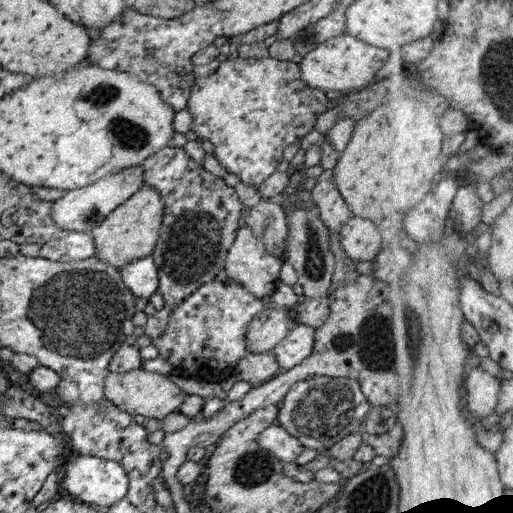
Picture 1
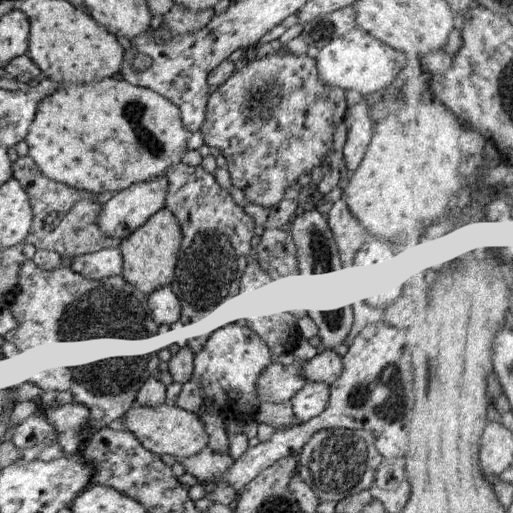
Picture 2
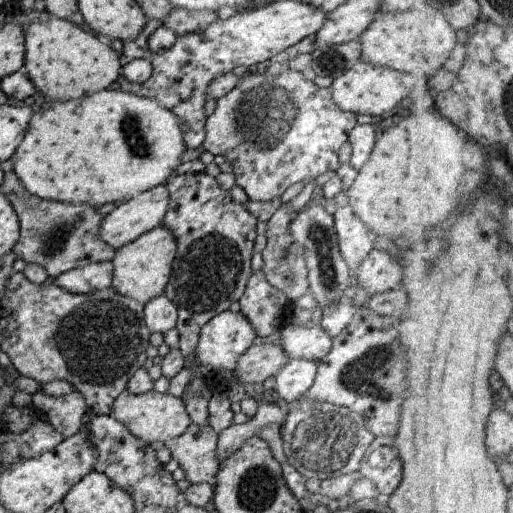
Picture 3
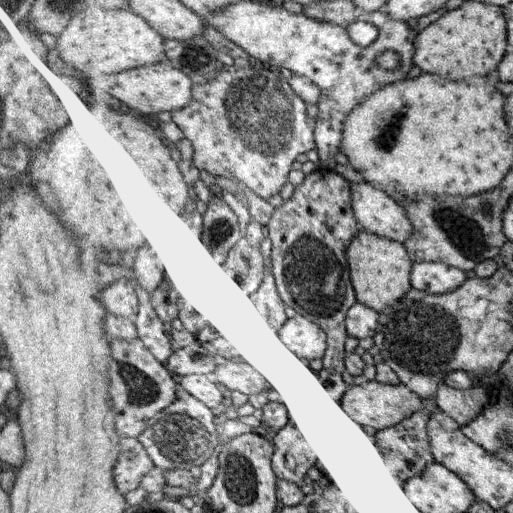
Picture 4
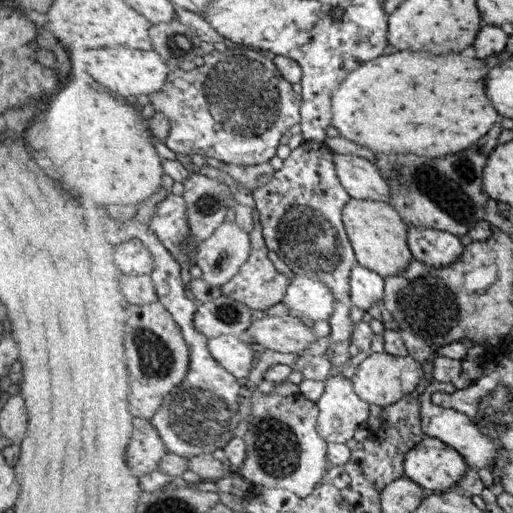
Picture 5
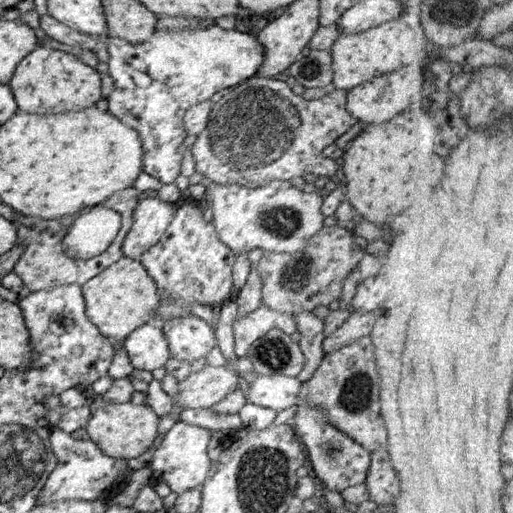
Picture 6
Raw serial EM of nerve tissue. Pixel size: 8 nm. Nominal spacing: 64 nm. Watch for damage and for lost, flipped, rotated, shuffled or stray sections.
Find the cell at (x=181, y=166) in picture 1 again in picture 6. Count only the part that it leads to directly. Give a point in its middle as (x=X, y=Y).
(x=190, y=264)

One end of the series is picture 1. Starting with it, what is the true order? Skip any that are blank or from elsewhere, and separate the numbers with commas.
1, 2, 3, 4, 5, 6

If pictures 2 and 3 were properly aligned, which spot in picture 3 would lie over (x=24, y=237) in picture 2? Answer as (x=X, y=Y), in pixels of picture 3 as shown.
(x=11, y=251)

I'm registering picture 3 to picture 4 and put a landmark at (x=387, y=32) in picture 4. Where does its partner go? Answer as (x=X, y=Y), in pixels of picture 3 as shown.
(x=137, y=44)

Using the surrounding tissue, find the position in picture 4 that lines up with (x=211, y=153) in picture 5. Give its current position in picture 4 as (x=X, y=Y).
(x=231, y=172)

